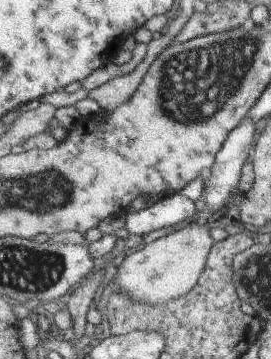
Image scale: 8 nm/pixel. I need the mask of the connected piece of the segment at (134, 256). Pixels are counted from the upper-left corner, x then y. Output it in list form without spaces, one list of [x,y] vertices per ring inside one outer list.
[[[190,223],[178,229],[132,250],[113,273],[112,284],[115,284],[115,289],[119,288],[135,300],[151,305],[169,303],[187,296],[207,268],[214,241],[211,230],[203,224]]]

